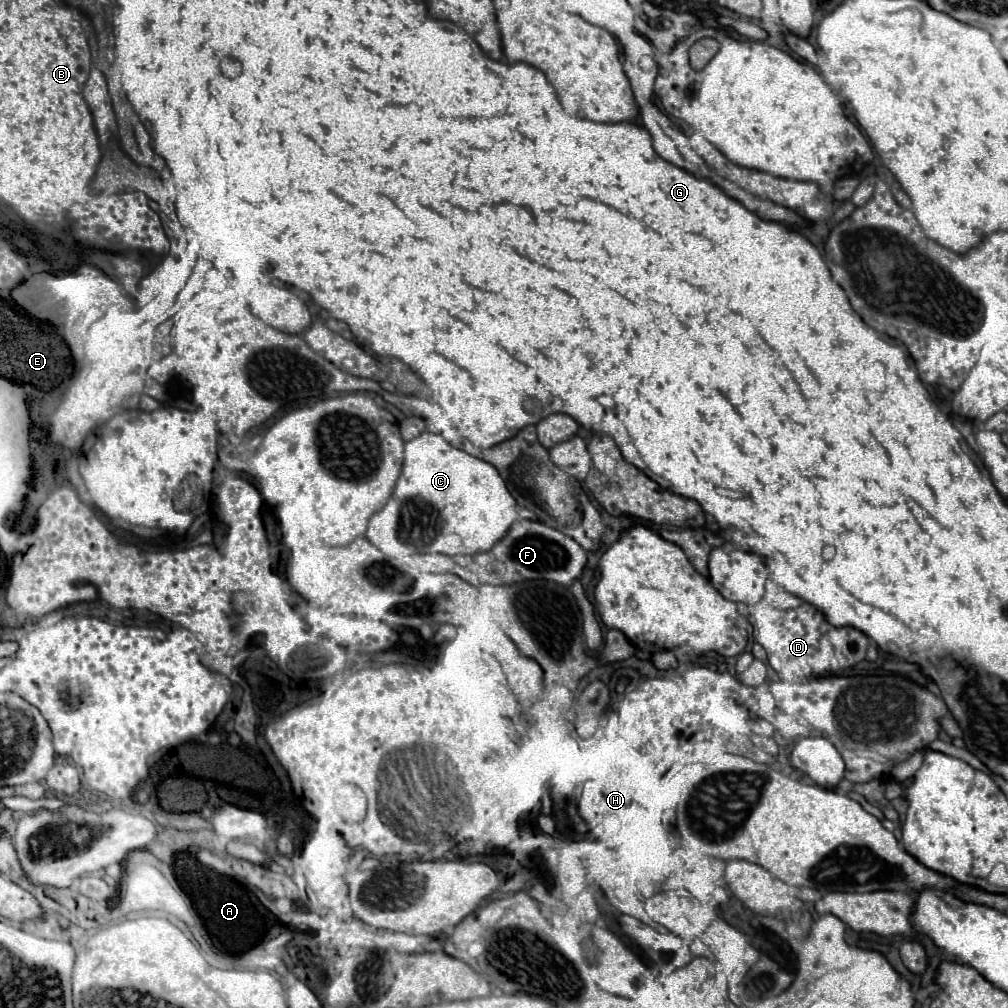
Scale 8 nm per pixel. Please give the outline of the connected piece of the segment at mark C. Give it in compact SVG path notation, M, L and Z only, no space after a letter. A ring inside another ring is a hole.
M418 391L413 394L405 394L405 396L419 398L418 414L425 419L426 431L431 427L437 433L423 432L417 438L405 442L405 458L403 458L399 480L395 484L393 498L387 502L387 506L383 510L379 510L371 516L369 528L367 528L367 538L373 546L377 546L387 556L411 556L411 554L419 554L419 552L439 552L439 554L447 554L447 556L487 552L493 548L495 542L499 542L507 534L509 526L517 520L517 516L519 516L517 504L515 504L513 496L509 494L499 472L489 462L473 458L465 450L465 446L469 446L469 444L475 446L473 442L469 442L469 430L455 428L453 422L445 415L432 415L431 409L427 409L426 401L420 400L420 395L417 394L423 393L423 391Z

